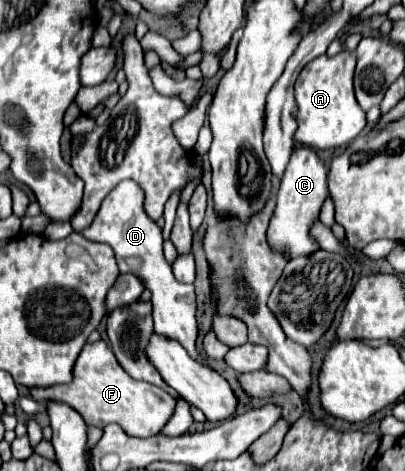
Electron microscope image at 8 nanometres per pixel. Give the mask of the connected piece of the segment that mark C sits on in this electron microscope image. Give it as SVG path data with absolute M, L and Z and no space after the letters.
M309 148L295 150L285 174L279 184L277 204L267 228L267 242L273 250L281 252L285 260L293 260L297 256L309 256L317 252L317 242L311 238L311 228L319 220L321 206L327 198L327 166L317 158L317 154Z

